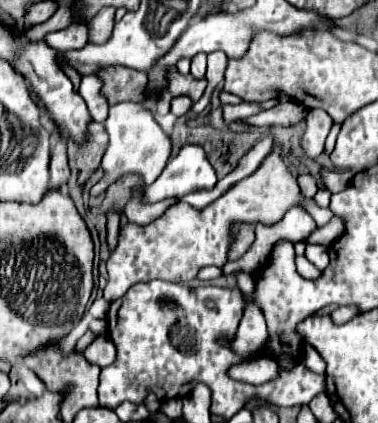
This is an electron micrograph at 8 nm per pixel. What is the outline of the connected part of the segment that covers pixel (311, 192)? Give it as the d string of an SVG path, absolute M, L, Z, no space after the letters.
M298 175L298 185L300 185L300 189L306 197L314 197L316 191L318 191L316 179L312 175Z

